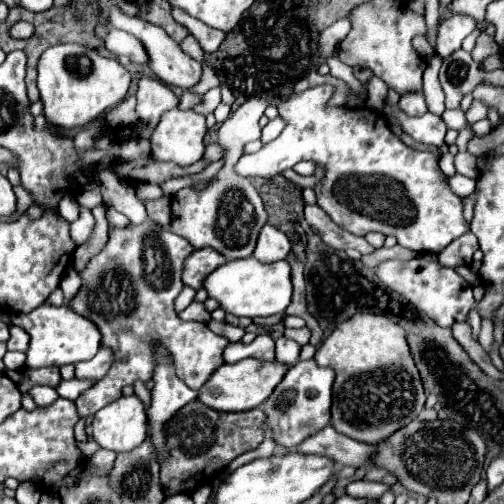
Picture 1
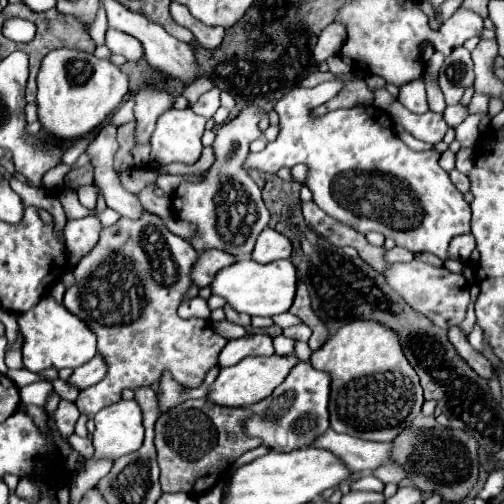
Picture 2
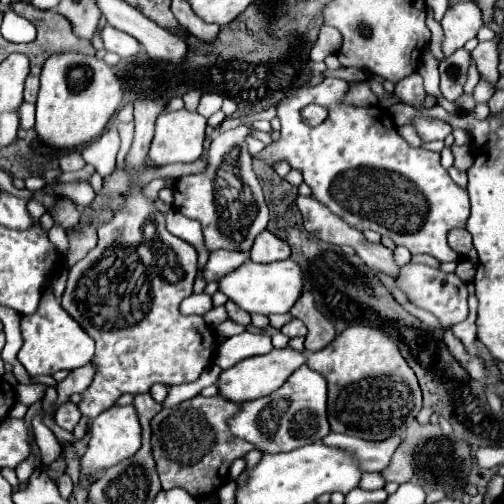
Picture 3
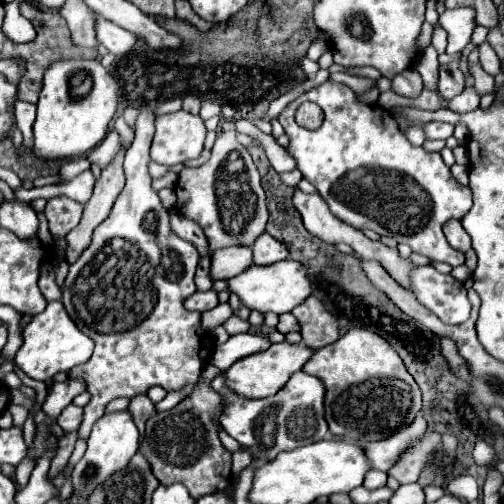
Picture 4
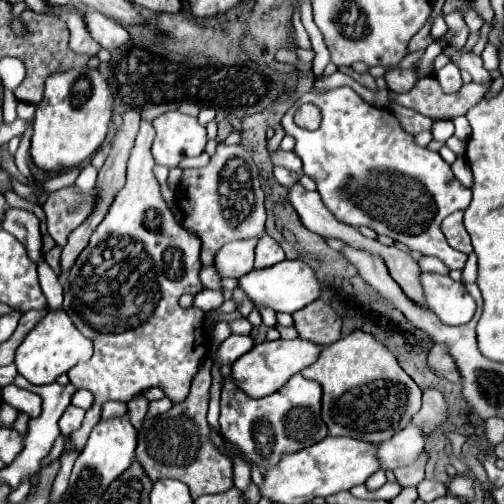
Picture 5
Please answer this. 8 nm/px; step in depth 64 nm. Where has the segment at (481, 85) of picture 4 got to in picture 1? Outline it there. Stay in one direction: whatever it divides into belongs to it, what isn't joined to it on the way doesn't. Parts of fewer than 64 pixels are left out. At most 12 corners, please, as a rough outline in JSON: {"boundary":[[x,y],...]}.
{"boundary":[[474,100],[466,112],[470,124],[486,118],[486,108],[482,102]]}

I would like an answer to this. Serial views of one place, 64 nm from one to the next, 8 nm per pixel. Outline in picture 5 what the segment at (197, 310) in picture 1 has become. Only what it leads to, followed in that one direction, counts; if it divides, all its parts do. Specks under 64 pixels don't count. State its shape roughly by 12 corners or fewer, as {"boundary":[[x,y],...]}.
{"boundary":[[202,290],[192,306],[204,312],[216,310],[224,298],[220,290]]}

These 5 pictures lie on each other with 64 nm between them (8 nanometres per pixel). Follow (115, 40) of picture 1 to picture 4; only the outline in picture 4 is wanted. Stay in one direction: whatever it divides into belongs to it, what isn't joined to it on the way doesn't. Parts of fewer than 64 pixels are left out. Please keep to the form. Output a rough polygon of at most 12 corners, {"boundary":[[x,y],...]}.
{"boundary":[[104,18],[98,20],[98,42],[116,56],[136,46],[136,36]]}

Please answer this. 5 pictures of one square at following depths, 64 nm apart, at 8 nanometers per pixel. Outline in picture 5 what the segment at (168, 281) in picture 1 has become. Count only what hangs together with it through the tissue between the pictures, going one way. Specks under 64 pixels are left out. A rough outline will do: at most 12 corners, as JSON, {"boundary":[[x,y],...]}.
{"boundary":[[142,120],[126,186],[64,284],[94,342],[68,372],[108,400],[188,396],[210,352],[200,240],[152,174]]}

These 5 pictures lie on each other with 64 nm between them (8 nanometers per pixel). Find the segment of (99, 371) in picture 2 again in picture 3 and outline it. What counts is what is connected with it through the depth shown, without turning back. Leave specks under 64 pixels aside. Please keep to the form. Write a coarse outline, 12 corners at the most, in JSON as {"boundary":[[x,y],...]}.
{"boundary":[[90,362],[72,370],[58,384],[58,402],[68,402],[70,394],[84,392],[96,374]]}

